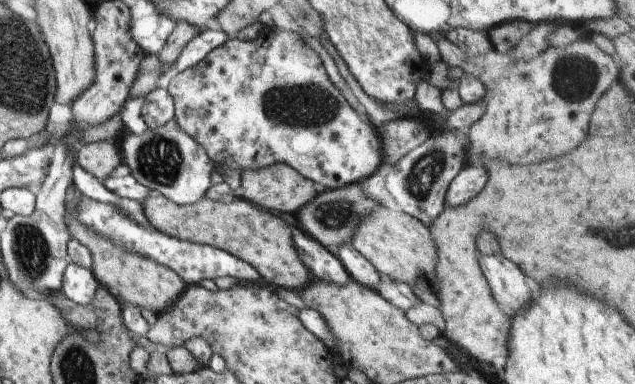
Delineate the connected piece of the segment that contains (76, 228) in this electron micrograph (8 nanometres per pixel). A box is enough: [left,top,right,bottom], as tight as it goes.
[65,188,186,315]

